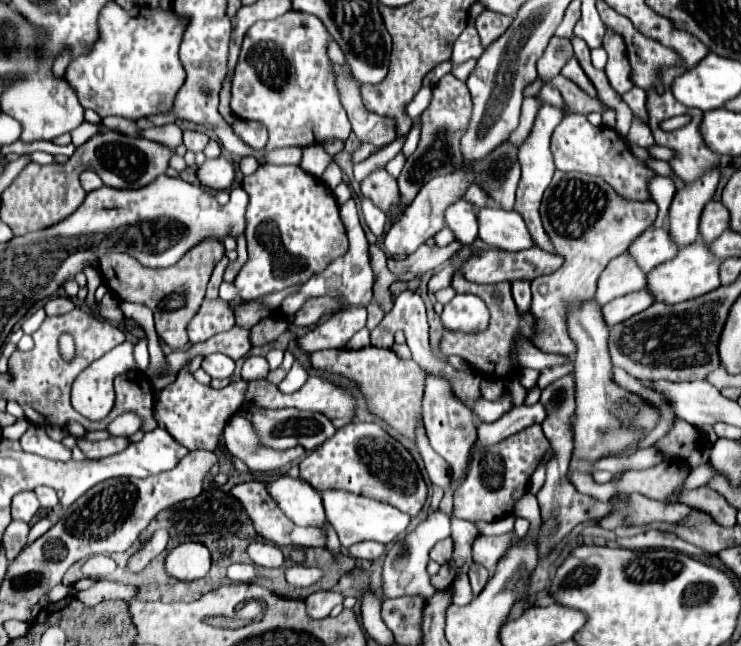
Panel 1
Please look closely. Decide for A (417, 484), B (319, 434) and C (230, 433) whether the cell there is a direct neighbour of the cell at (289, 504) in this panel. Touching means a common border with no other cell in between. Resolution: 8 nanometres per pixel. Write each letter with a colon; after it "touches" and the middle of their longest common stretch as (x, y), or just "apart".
A: touches (308, 483)
B: apart
C: touches (291, 476)

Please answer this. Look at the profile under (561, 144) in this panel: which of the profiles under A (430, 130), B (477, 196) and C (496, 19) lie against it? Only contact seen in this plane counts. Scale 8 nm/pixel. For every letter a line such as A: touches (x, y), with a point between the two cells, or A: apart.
A: apart
B: apart
C: apart

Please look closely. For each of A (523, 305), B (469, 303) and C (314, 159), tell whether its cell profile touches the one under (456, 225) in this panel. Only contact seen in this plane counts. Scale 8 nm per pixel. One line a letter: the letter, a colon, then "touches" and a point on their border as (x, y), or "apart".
A: apart
B: apart
C: apart

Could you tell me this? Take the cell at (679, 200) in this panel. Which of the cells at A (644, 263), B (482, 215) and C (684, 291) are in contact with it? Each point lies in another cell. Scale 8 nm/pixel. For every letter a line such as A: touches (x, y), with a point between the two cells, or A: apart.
A: touches (671, 237)
B: apart
C: touches (690, 244)

